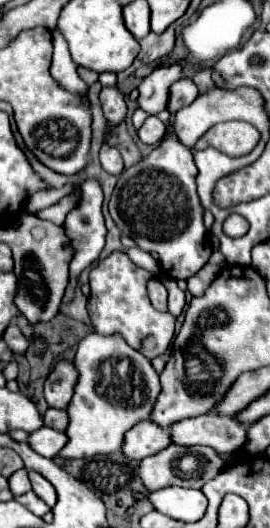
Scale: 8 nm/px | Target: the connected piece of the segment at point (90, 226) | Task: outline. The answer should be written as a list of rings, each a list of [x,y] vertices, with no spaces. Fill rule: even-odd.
[[[84,179],[82,183],[82,201],[76,209],[72,209],[64,221],[64,231],[66,237],[70,239],[70,245],[74,247],[74,259],[70,261],[70,287],[66,289],[64,301],[72,299],[72,287],[76,285],[82,269],[86,269],[88,265],[92,265],[92,261],[98,259],[100,251],[104,249],[104,237],[106,237],[106,225],[104,225],[104,215],[102,215],[102,187],[98,183],[98,179]]]

